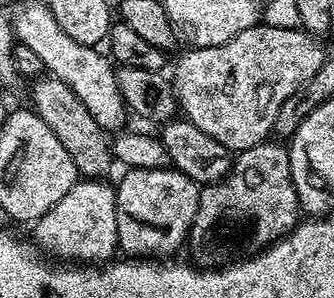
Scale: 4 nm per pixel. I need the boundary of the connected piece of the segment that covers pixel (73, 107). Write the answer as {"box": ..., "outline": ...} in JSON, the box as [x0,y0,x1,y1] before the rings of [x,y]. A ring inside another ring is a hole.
{"box":[31,77,115,180],"outline":[[[52,77],[34,79],[31,87],[33,87],[32,110],[39,117],[43,117],[43,121],[47,121],[51,133],[55,133],[55,137],[59,137],[63,149],[67,149],[67,153],[71,153],[77,166],[78,176],[86,179],[108,180],[113,167],[115,168],[110,136],[105,128],[99,125],[99,121],[95,121],[95,117],[91,117],[87,105],[83,105],[83,101],[79,101],[79,97],[75,97],[75,89],[63,85],[63,81]]]}

